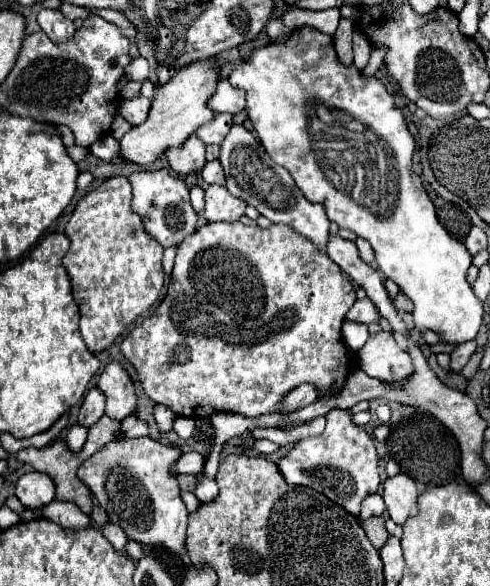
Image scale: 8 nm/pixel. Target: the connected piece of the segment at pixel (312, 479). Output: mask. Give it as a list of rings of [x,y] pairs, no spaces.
[[[331,409],[327,415],[325,431],[319,437],[299,441],[287,457],[279,461],[279,471],[289,485],[305,485],[325,493],[331,501],[341,505],[351,515],[359,513],[363,497],[379,489],[379,459],[375,453],[373,437],[351,421],[351,413],[343,409]]]

